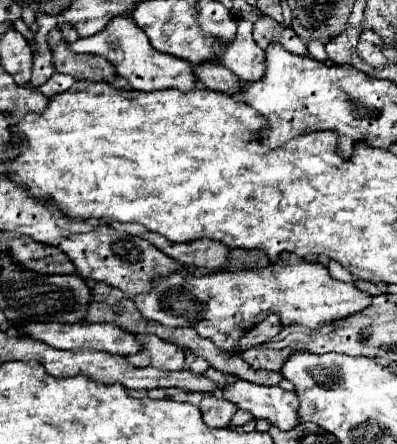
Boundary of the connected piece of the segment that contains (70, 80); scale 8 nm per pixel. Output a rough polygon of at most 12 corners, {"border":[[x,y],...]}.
{"border":[[54,73],[42,91],[54,97],[70,89],[76,79],[72,75]]}

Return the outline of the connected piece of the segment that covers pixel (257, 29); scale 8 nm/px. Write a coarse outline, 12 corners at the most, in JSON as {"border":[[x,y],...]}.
{"border":[[270,17],[254,25],[254,41],[266,51],[280,43],[294,55],[308,55],[292,29]]}

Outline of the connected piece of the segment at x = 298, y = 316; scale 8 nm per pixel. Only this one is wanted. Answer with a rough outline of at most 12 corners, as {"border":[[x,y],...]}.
{"border":[[282,257],[262,271],[190,271],[136,297],[146,319],[236,351],[276,313],[320,329],[370,307],[328,267]]}

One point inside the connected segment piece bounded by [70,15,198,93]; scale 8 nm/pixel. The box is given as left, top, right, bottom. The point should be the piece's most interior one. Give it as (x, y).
(121, 42)

